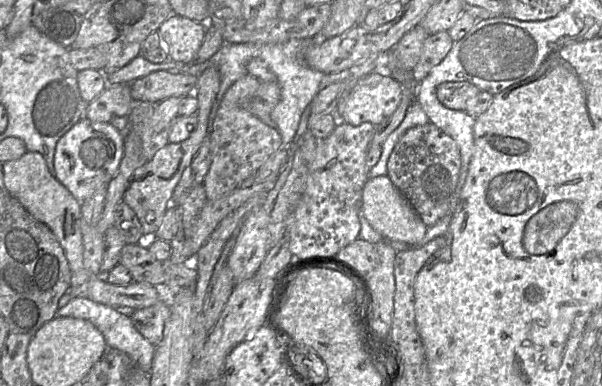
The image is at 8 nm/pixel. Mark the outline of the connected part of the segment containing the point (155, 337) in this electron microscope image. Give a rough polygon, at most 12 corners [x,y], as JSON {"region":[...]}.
{"region":[[162,300],[130,314],[154,346],[162,341],[170,307]]}

